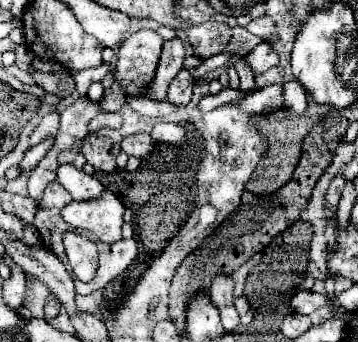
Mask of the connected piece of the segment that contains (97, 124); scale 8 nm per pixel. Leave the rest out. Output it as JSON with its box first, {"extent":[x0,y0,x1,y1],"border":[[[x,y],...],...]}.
{"extent":[88,113,122,131],"border":[[[106,113],[106,115],[98,115],[94,121],[90,121],[90,125],[88,125],[88,129],[92,131],[98,131],[98,129],[102,129],[102,127],[108,127],[108,129],[118,129],[122,125],[122,121],[120,121],[120,117],[118,115],[110,115],[110,113]]]}

